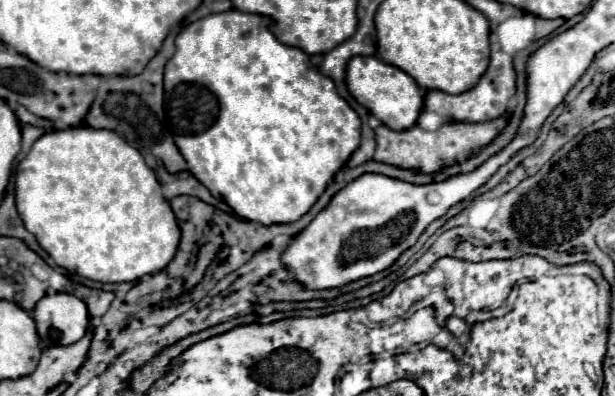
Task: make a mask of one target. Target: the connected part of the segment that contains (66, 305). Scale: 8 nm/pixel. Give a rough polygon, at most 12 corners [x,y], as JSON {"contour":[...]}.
{"contour":[[42,297],[32,315],[44,347],[80,341],[86,303]]}

